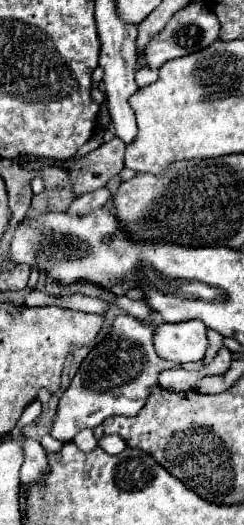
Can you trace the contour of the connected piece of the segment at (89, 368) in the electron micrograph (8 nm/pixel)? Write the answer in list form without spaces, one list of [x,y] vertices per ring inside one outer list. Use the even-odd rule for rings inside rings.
[[[129,314],[113,320],[111,332],[87,354],[75,378],[59,400],[59,410],[51,428],[51,436],[69,442],[83,428],[95,428],[109,416],[135,416],[147,402],[149,390],[159,386],[159,374],[175,364],[165,362],[153,348],[155,320],[137,320]]]

